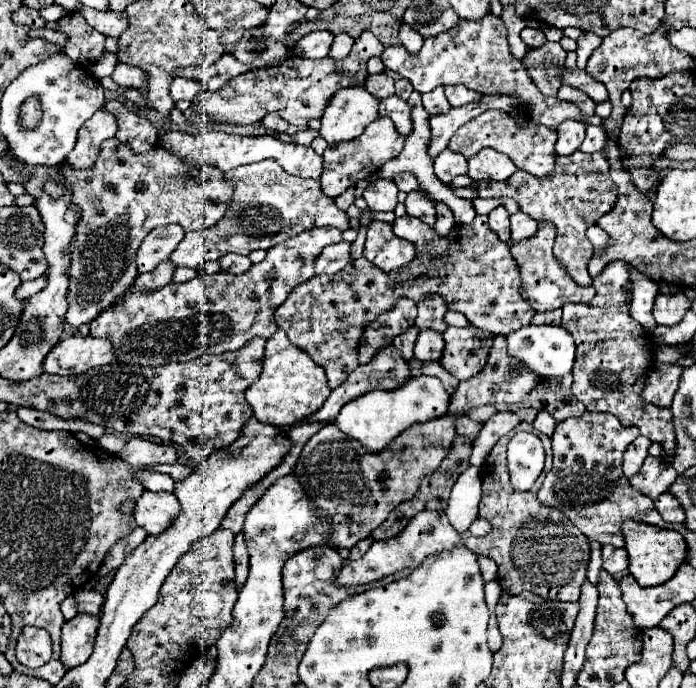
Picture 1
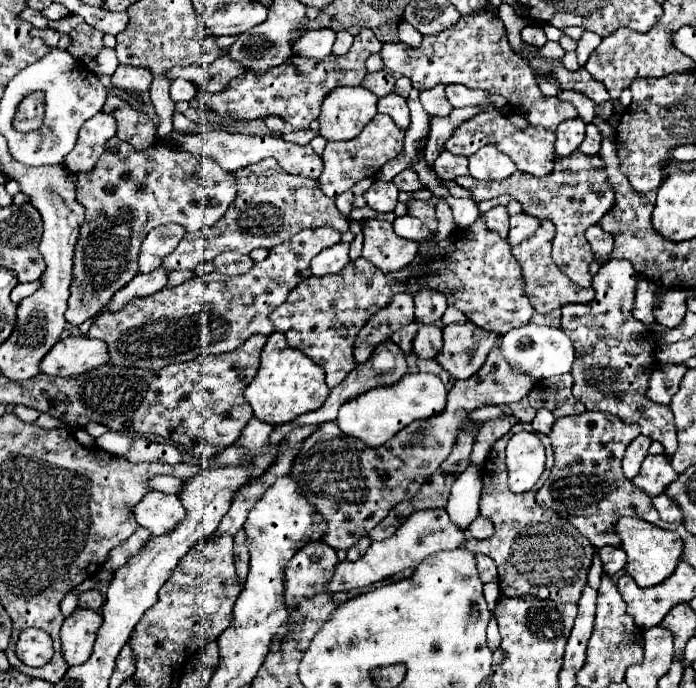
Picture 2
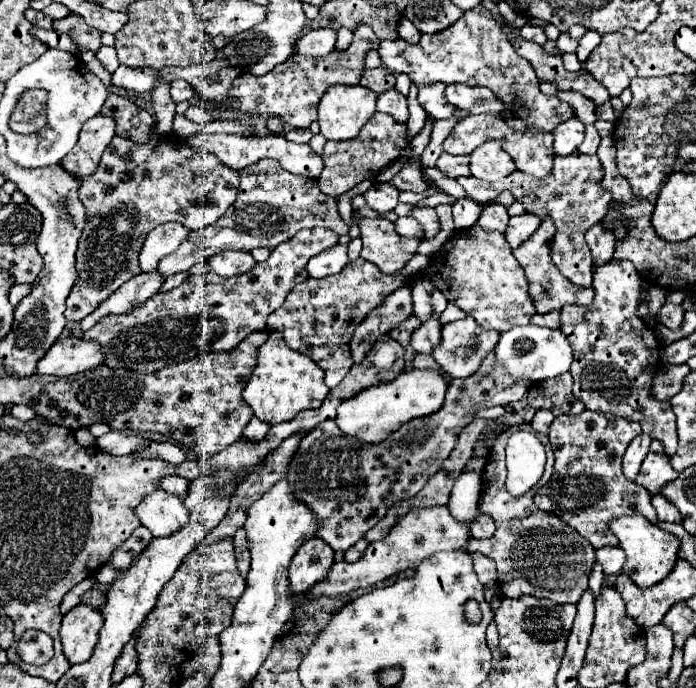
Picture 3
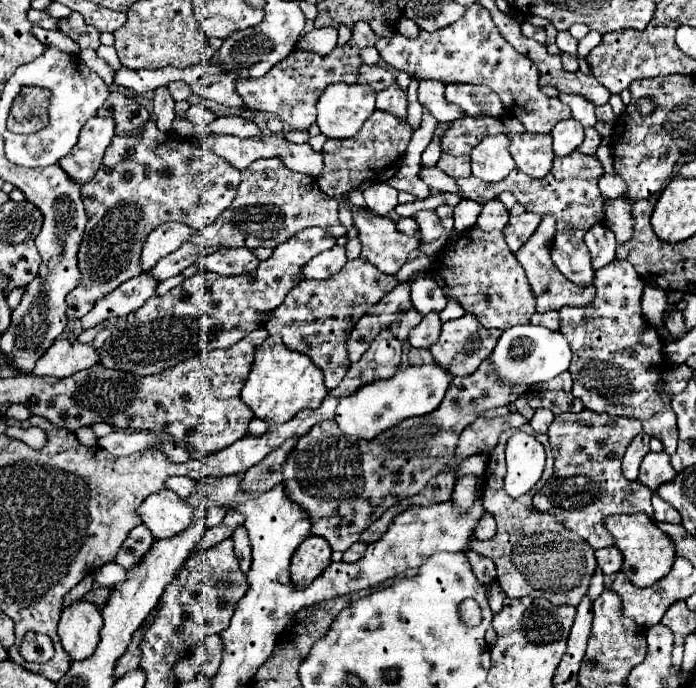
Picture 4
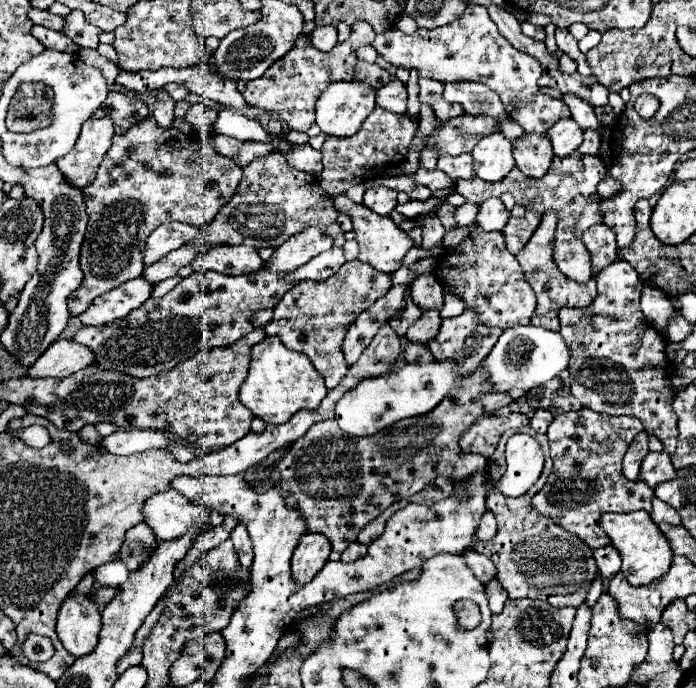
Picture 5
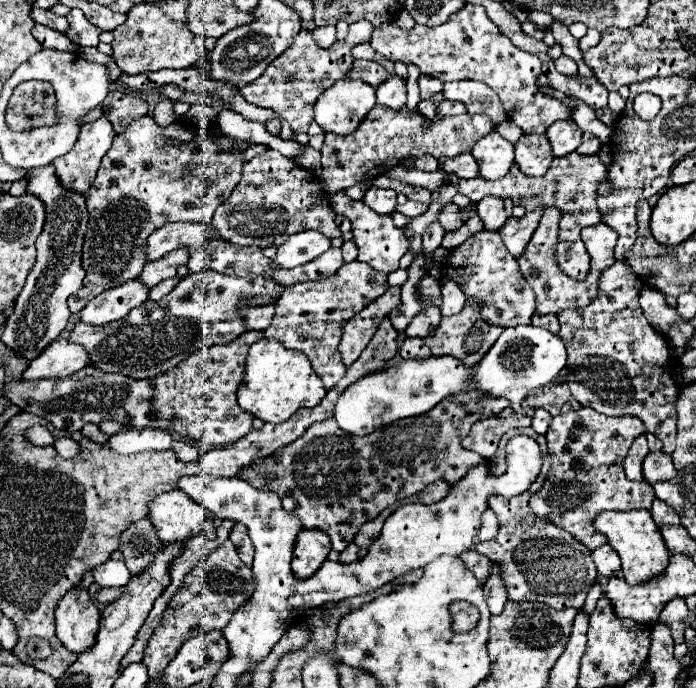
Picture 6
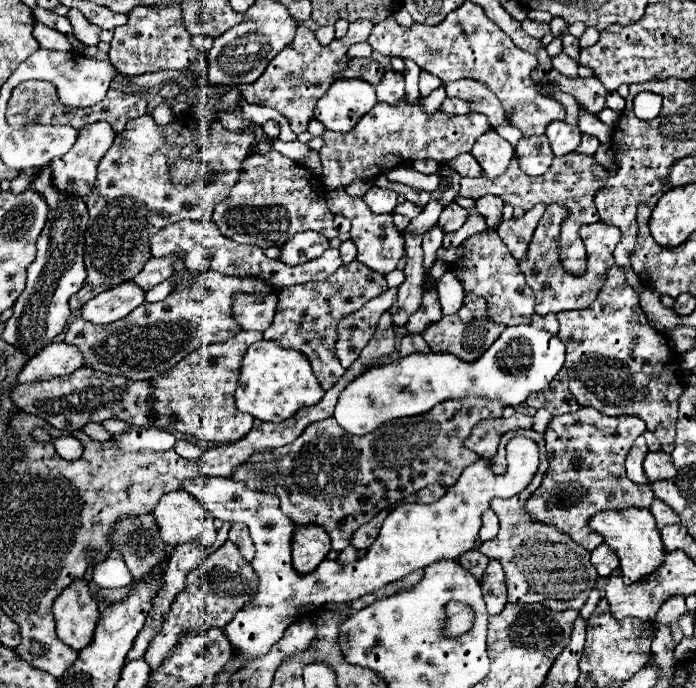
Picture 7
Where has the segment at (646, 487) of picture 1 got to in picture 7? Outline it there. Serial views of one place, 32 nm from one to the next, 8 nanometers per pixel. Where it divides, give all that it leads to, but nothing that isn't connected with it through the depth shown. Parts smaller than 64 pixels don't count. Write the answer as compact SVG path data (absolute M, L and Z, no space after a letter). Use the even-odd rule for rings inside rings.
M648 452L646 460L644 460L644 472L648 476L648 480L666 480L676 476L676 468L672 464L672 456L668 452Z

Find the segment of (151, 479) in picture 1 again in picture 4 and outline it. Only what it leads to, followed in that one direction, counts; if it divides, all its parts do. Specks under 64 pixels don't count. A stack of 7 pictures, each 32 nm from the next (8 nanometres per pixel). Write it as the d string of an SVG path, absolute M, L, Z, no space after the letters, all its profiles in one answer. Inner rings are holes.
M172 476L168 478L168 484L166 484L168 490L174 490L176 494L180 494L182 498L190 498L196 494L198 490L198 482L196 480L190 480L188 476Z

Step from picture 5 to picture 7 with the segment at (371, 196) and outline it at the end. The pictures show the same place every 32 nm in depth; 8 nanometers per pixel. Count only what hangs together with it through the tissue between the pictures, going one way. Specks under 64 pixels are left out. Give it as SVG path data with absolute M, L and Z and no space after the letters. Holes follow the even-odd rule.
M372 186L366 196L364 202L370 206L372 212L376 214L384 214L384 212L394 212L396 204L398 204L398 194L392 190L384 190L378 186Z

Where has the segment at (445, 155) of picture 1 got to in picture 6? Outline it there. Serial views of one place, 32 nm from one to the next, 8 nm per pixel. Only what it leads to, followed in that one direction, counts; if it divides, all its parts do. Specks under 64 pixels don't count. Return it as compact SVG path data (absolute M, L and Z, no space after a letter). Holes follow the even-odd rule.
M460 154L452 160L438 160L440 168L446 172L456 174L458 178L476 178L478 176L478 164L470 154Z

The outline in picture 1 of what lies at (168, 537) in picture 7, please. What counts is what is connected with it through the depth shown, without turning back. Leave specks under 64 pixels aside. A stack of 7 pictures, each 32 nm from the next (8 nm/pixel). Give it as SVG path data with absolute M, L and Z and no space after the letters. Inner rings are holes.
M146 490L144 496L140 496L134 510L136 510L134 514L136 524L148 530L152 536L158 536L160 532L168 530L182 512L178 498L174 494L150 492L150 490Z

